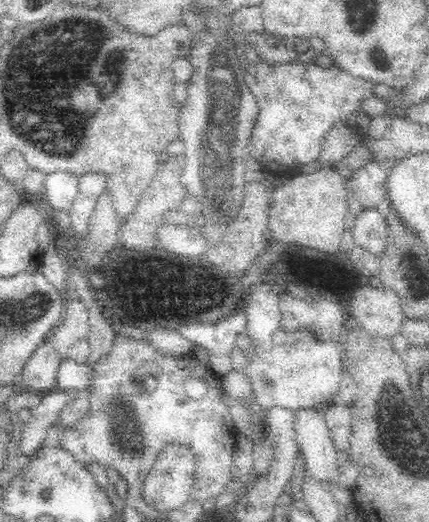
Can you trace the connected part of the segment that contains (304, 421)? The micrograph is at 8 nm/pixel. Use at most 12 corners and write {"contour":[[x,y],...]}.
{"contour":[[325,412],[294,414],[300,470],[320,480],[336,476],[336,451]]}

